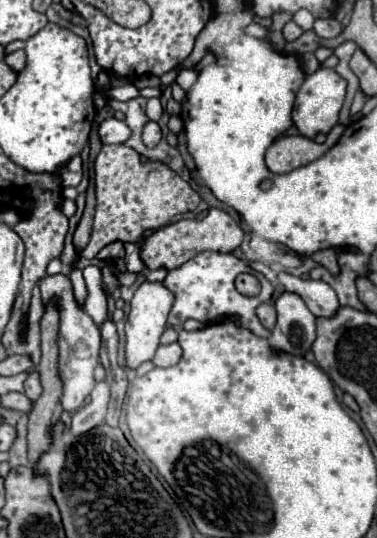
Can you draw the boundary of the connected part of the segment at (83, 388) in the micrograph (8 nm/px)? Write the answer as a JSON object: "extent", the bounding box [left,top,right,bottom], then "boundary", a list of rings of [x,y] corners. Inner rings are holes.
{"extent":[40,275,100,411],"boundary":[[[50,275],[40,281],[40,291],[42,291],[42,301],[54,301],[60,311],[60,335],[58,335],[58,347],[60,347],[60,377],[64,381],[64,395],[62,395],[62,405],[66,411],[76,411],[82,407],[84,399],[90,395],[92,387],[96,385],[94,381],[94,369],[98,365],[98,351],[100,351],[100,329],[94,325],[90,315],[82,311],[74,299],[72,293],[72,283],[66,275]]]}

